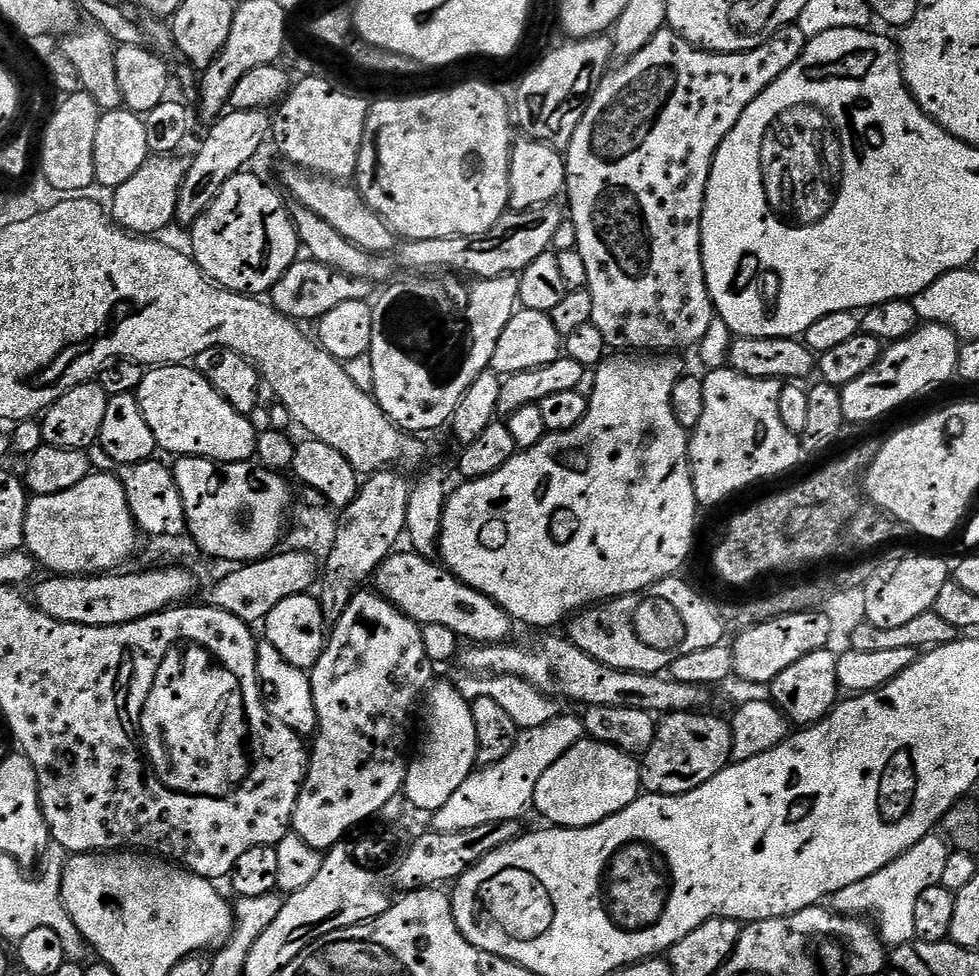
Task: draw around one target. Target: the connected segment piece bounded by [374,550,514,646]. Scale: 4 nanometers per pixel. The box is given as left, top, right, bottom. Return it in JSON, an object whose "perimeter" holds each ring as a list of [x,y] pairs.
{"perimeter":[[[415,550],[393,551],[385,557],[383,564],[374,573],[374,583],[387,599],[409,617],[423,626],[442,624],[450,626],[461,638],[469,636],[472,642],[483,645],[498,644],[509,639],[512,632],[513,617],[500,607],[492,597],[469,584],[464,584],[447,568],[439,563],[431,564],[427,555]]]}

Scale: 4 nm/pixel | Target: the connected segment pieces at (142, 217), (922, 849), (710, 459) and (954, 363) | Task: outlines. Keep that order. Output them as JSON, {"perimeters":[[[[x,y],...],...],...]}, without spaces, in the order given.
{"perimeters":[[[[153,153],[137,173],[113,191],[110,212],[120,227],[136,235],[157,235],[176,217],[179,190],[187,172],[187,161],[171,153]]],[[[939,834],[922,838],[922,842],[910,846],[910,850],[906,850],[876,874],[870,874],[868,878],[862,878],[860,882],[854,882],[835,892],[830,897],[830,904],[840,912],[873,912],[876,915],[875,927],[878,929],[880,940],[890,946],[911,944],[918,936],[918,898],[922,898],[922,890],[943,881],[949,851],[950,845]]],[[[727,366],[713,368],[703,377],[704,409],[702,418],[690,432],[692,457],[692,481],[696,498],[701,505],[720,504],[724,496],[732,496],[767,476],[780,476],[788,472],[800,460],[802,440],[782,422],[780,413],[781,381],[750,378]]],[[[921,323],[909,336],[893,340],[880,353],[880,360],[862,378],[854,378],[840,389],[842,414],[853,426],[868,424],[891,414],[935,384],[944,384],[957,375],[961,339],[952,328],[939,323]]]]}

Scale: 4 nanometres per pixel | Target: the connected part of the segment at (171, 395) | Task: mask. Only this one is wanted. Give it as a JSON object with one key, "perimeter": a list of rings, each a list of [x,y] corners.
{"perimeter":[[[187,363],[147,369],[134,393],[157,445],[177,457],[205,456],[223,464],[243,464],[256,456],[258,431],[243,412],[234,410],[212,383]]]}

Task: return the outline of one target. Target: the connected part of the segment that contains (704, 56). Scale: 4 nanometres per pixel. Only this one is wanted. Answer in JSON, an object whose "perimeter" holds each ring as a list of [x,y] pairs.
{"perimeter":[[[799,23],[787,24],[779,28],[775,36],[770,37],[767,44],[758,46],[749,52],[706,52],[703,48],[695,48],[689,40],[671,30],[665,30],[654,34],[642,50],[633,52],[623,61],[621,68],[613,67],[596,84],[587,108],[577,129],[574,130],[573,140],[566,149],[566,167],[568,179],[566,181],[567,203],[570,205],[570,219],[576,224],[577,242],[575,251],[580,251],[580,260],[584,263],[584,272],[588,275],[586,287],[592,295],[594,310],[591,323],[602,330],[602,338],[605,345],[612,350],[680,350],[676,348],[688,348],[699,345],[700,340],[706,336],[711,320],[714,317],[712,299],[708,293],[708,283],[704,277],[704,259],[700,249],[700,223],[704,213],[704,199],[708,189],[708,179],[712,173],[712,159],[720,148],[720,144],[730,134],[730,130],[742,118],[746,106],[762,94],[773,84],[778,77],[802,54],[802,50],[808,44],[809,37],[804,35]]]}

